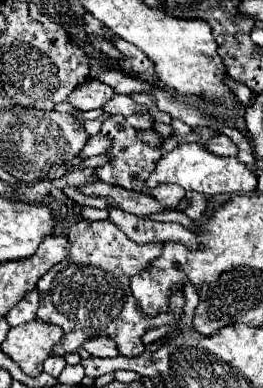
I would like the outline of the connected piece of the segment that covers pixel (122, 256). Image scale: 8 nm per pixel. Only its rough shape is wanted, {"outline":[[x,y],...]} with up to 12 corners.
{"outline":[[109,219],[77,221],[67,259],[37,283],[55,355],[111,337],[121,355],[177,325],[185,295],[147,317],[129,289],[161,243]]}

